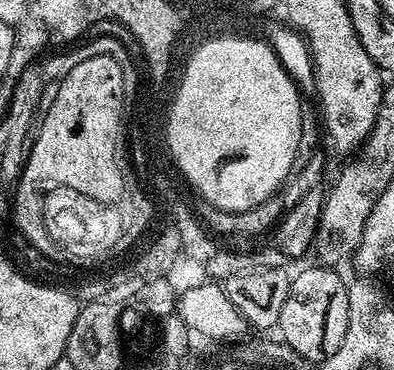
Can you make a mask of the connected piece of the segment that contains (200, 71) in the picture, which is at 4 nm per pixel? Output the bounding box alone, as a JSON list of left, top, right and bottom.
[173,42,301,212]

